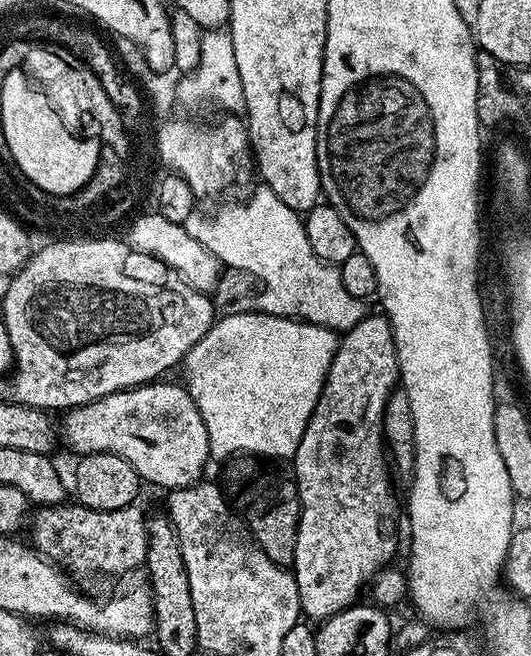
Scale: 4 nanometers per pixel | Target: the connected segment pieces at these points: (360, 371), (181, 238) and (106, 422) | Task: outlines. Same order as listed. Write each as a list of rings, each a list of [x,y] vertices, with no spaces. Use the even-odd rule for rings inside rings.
[[[369,314],[358,322],[349,332],[339,337],[336,353],[330,362],[330,370],[326,374],[326,382],[318,402],[314,406],[314,414],[310,414],[310,422],[306,422],[306,430],[302,434],[302,442],[298,442],[298,450],[291,457],[290,465],[296,471],[294,483],[300,499],[300,521],[298,522],[298,538],[294,546],[294,558],[290,565],[291,571],[296,577],[298,586],[298,598],[300,599],[301,613],[309,621],[319,622],[338,614],[342,610],[352,607],[361,599],[360,591],[367,589],[372,581],[393,563],[396,556],[396,515],[401,515],[402,504],[396,501],[396,492],[392,489],[392,476],[389,461],[386,459],[386,441],[384,438],[384,411],[388,405],[388,399],[392,396],[400,378],[400,363],[396,357],[396,343],[392,327],[388,317],[383,314]]]
[[[149,210],[145,216],[140,216],[133,222],[126,240],[135,251],[137,248],[138,251],[145,252],[145,257],[161,260],[163,264],[173,268],[194,290],[205,294],[213,294],[212,292],[219,290],[222,271],[220,259],[206,250],[206,246],[202,246],[198,238],[191,236],[183,224],[170,222],[170,218],[162,218],[159,212]]]
[[[164,383],[141,384],[138,388],[129,388],[127,392],[115,392],[89,404],[67,409],[63,413],[63,439],[64,436],[68,439],[69,446],[76,451],[76,454],[109,452],[126,458],[126,462],[134,466],[141,481],[148,483],[149,480],[150,483],[164,488],[163,490],[197,483],[205,475],[204,467],[210,464],[206,426],[203,425],[202,415],[199,414],[198,406],[187,387],[179,384],[179,388],[176,384]]]

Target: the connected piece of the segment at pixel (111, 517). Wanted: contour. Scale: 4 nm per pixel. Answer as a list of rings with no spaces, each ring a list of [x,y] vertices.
[[[65,502],[37,507],[31,513],[30,524],[31,520],[31,547],[65,573],[88,576],[91,572],[105,572],[108,576],[120,576],[145,567],[148,521],[146,512],[136,504],[122,510],[90,510],[79,502]]]

